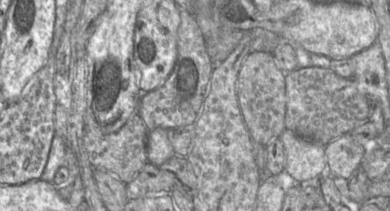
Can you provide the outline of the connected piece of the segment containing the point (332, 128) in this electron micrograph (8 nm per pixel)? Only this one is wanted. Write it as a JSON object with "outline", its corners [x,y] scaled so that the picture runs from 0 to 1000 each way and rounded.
{"outline":[[[797,313],[731,346],[731,412],[731,607],[813,682],[836,687],[946,578],[956,512],[951,474],[921,431],[905,374],[879,370],[846,327]]]}

